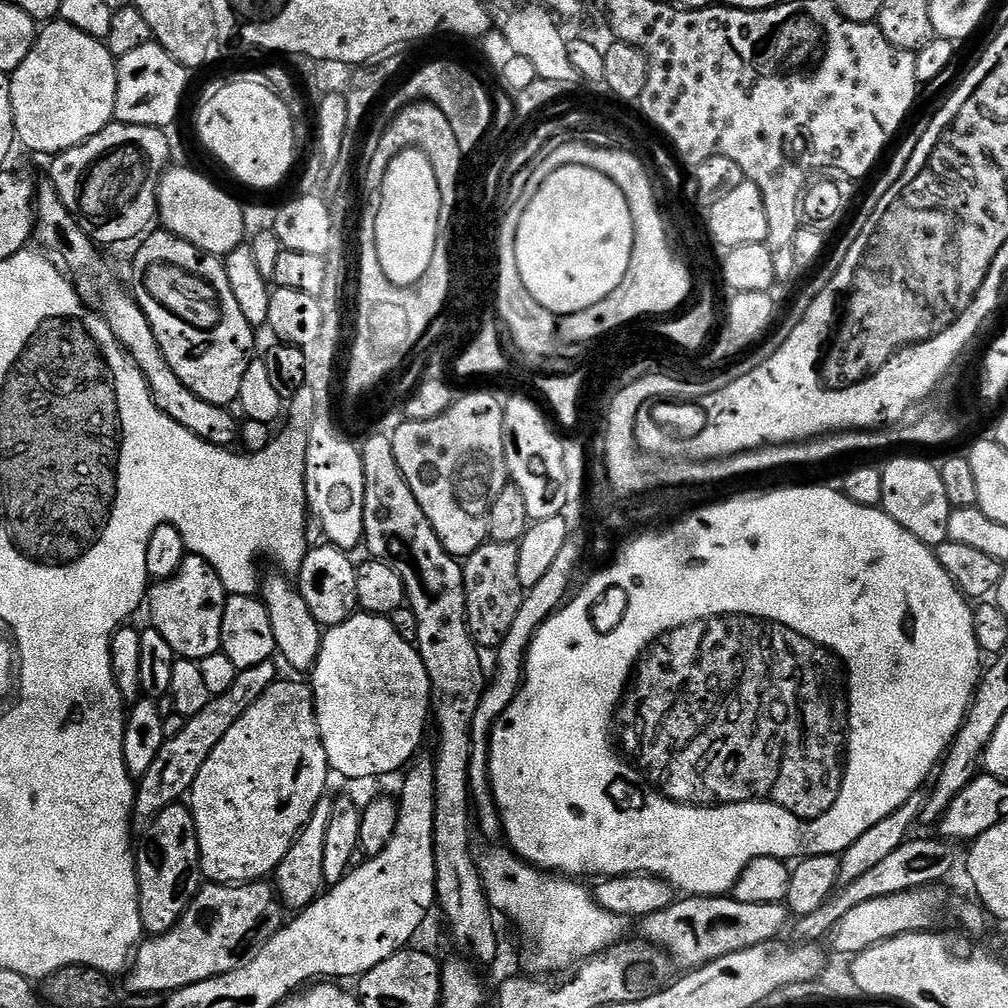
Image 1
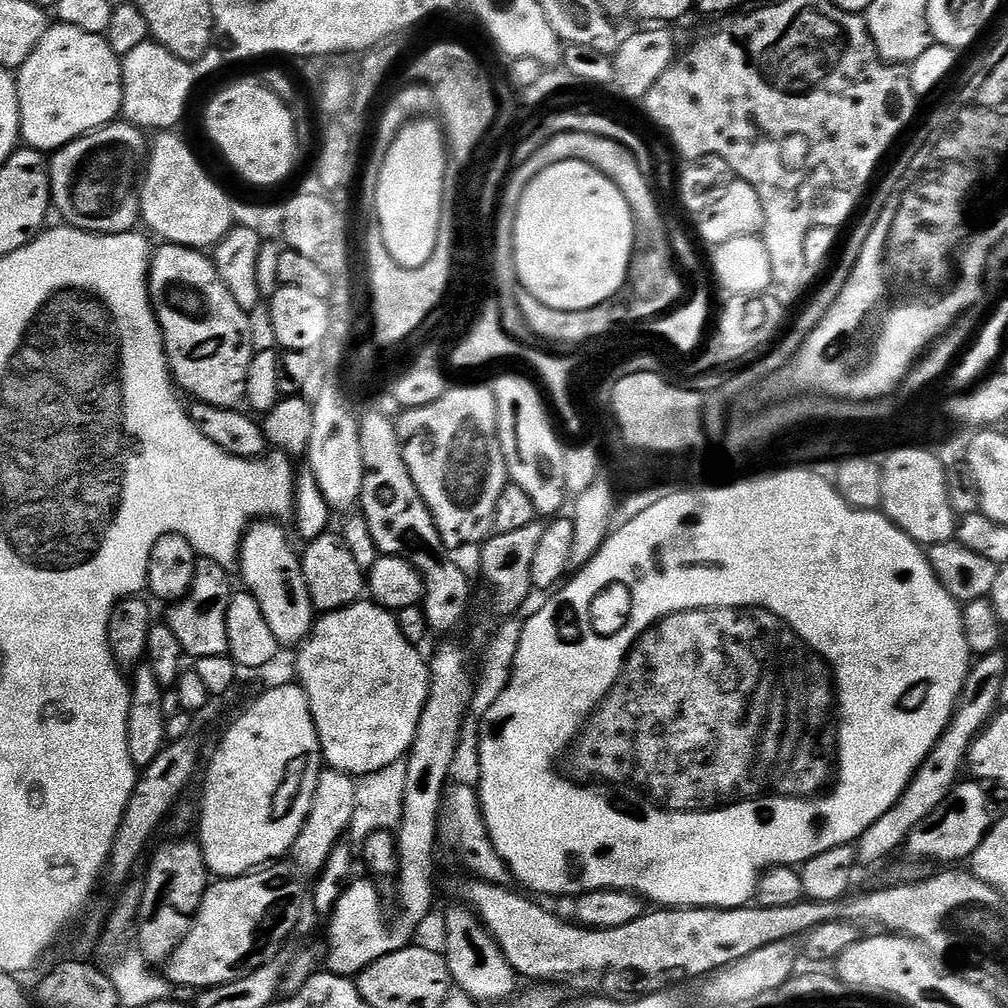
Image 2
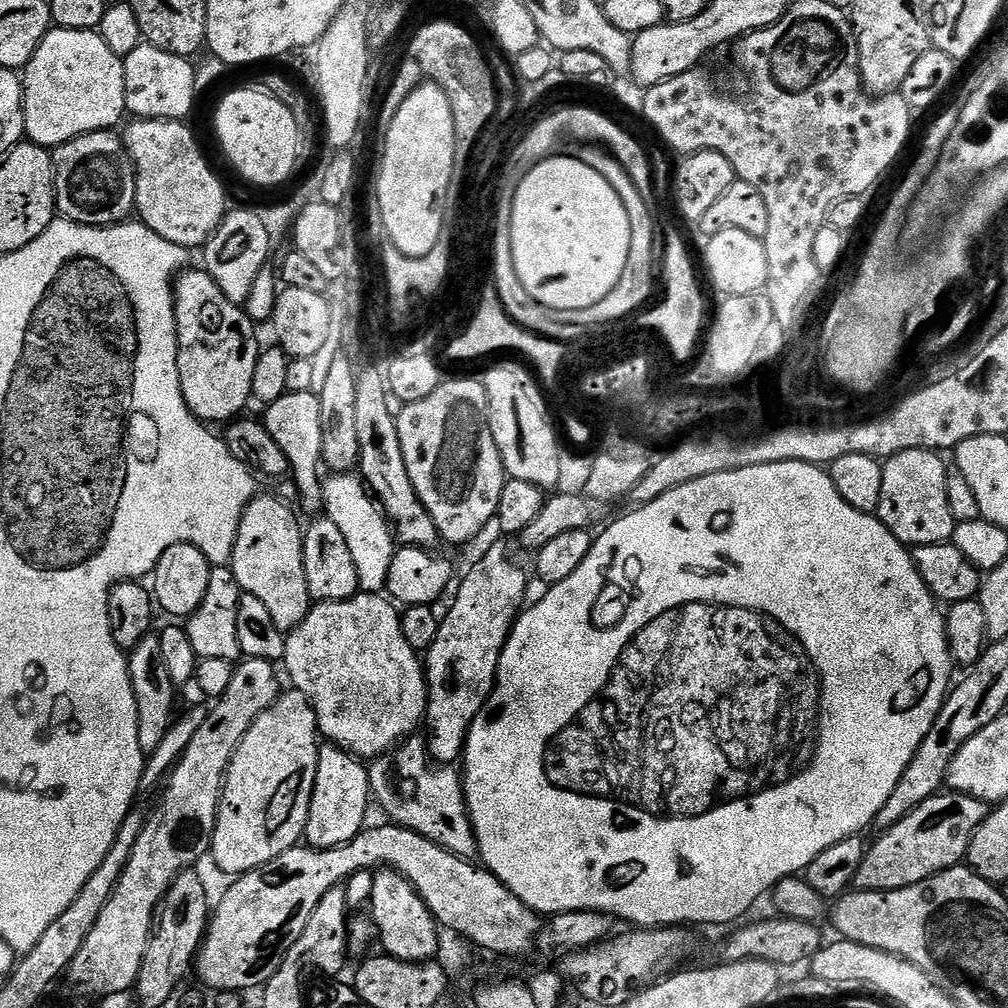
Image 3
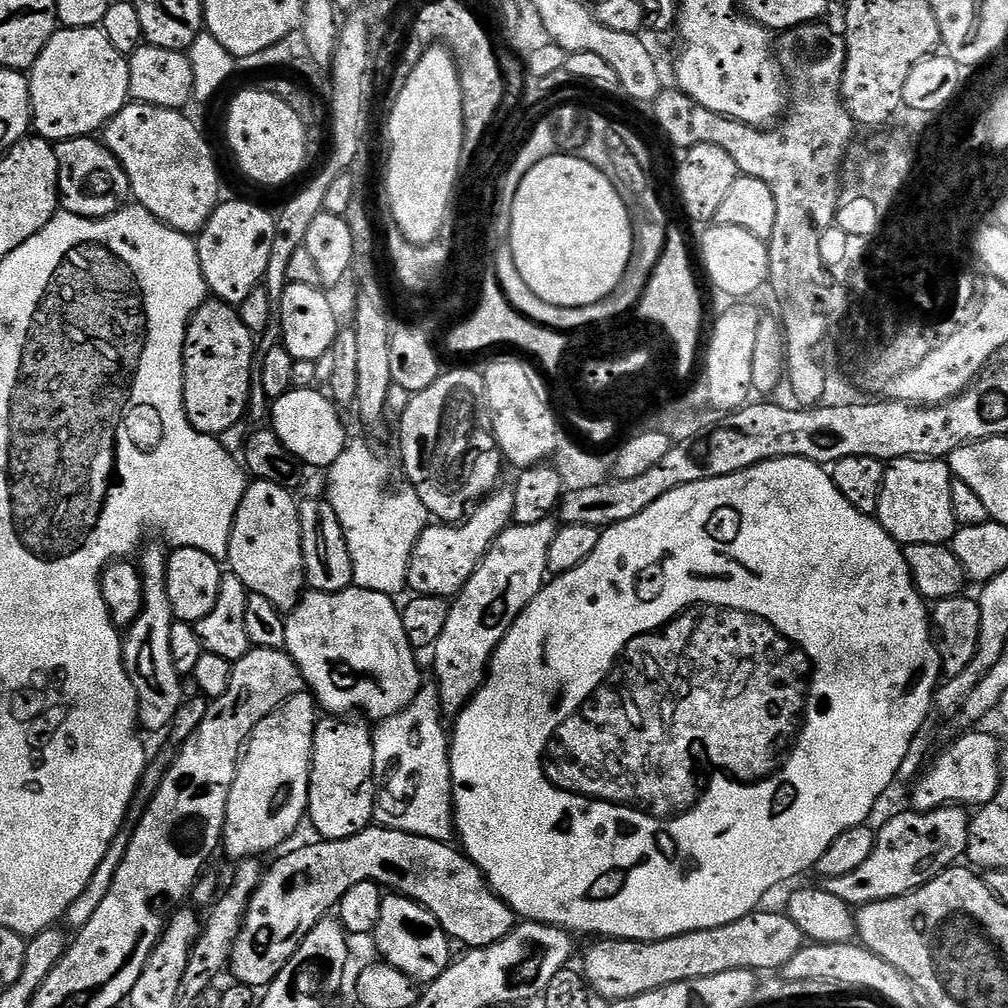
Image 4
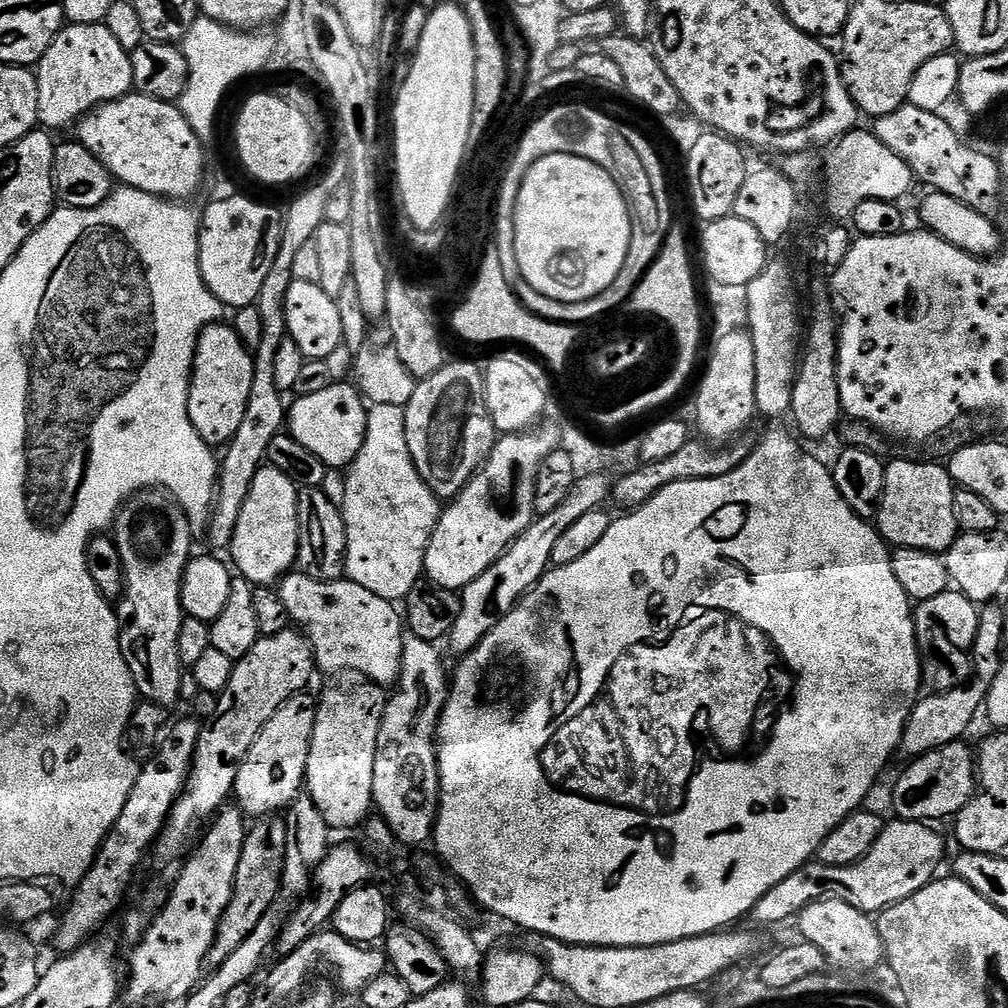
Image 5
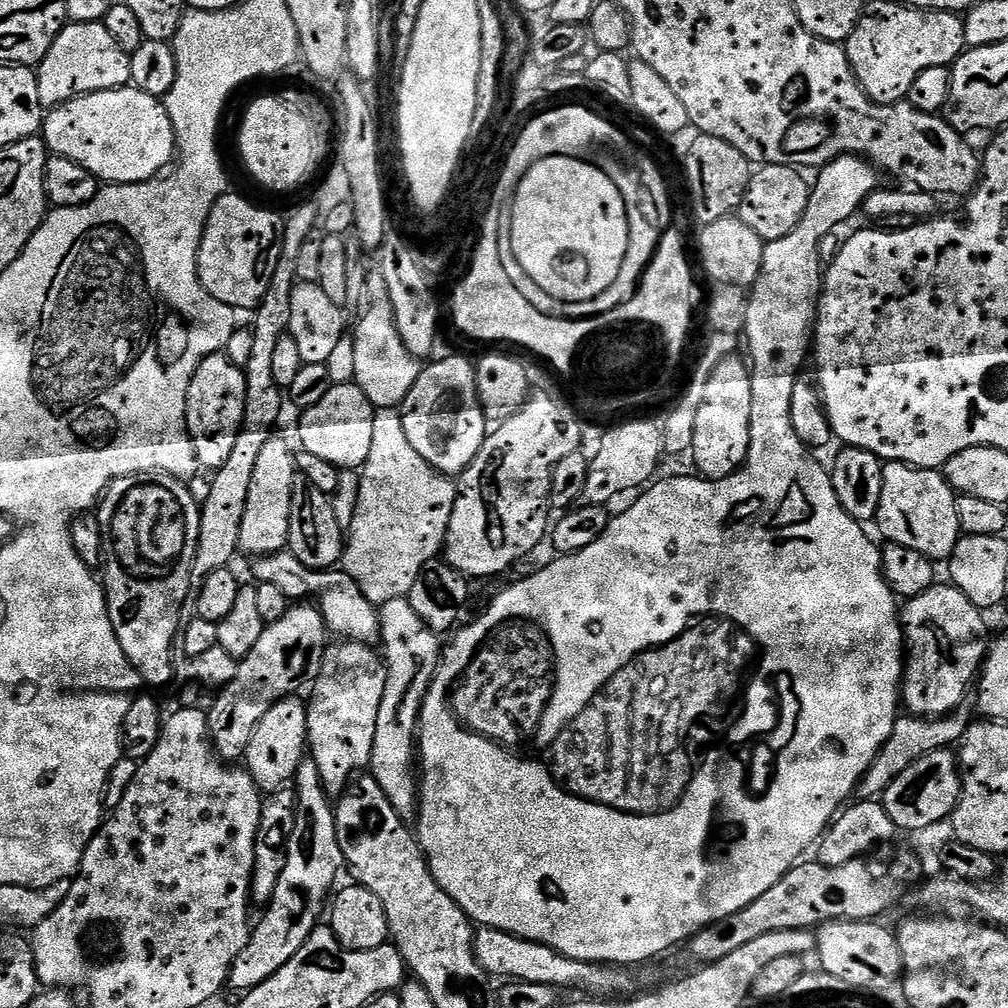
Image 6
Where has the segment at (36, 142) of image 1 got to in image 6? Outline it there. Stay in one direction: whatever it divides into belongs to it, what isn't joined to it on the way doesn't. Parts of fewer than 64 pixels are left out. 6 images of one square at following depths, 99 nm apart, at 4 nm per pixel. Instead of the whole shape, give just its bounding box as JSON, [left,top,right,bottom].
[36,22,132,110]

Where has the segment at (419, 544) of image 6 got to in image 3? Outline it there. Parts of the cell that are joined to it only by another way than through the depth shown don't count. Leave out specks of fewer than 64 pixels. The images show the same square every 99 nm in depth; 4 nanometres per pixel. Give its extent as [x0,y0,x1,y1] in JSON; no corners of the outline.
[322,470,398,594]

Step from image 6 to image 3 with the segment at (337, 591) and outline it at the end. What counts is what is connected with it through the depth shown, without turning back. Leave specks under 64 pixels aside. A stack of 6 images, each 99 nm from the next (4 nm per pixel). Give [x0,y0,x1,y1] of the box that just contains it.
[283,594,428,756]

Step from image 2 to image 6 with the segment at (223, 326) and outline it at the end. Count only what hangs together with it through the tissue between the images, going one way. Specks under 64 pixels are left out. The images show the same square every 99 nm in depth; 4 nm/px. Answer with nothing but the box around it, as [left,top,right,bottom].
[186,352,246,470]

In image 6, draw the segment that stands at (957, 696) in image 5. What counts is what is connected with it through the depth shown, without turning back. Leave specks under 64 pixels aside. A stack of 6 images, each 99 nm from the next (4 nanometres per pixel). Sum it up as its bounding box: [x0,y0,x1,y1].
[855,706,974,800]

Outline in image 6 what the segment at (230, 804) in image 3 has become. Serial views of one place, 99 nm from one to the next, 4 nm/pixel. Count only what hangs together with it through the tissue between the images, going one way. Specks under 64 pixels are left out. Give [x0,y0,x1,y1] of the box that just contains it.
[246,695,308,794]

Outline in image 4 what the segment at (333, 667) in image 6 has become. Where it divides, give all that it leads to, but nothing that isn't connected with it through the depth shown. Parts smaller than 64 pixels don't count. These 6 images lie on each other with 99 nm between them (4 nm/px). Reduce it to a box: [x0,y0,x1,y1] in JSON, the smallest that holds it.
[306,718,376,840]

